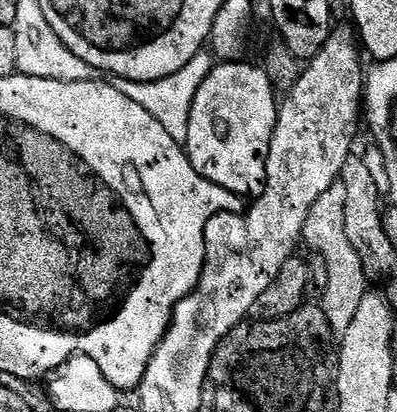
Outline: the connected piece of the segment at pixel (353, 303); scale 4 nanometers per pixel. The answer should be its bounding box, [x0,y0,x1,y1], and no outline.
[302,181,368,336]

